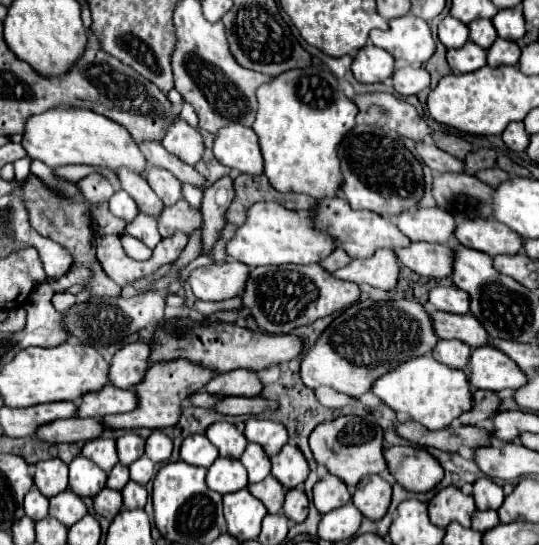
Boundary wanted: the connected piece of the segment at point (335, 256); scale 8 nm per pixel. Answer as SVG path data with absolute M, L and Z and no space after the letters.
M333 250L325 260L321 260L321 266L323 266L323 270L327 270L327 272L335 272L337 268L341 268L343 264L347 264L351 258L343 252L343 250Z

